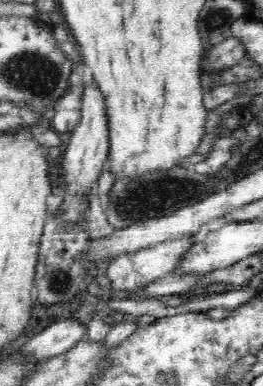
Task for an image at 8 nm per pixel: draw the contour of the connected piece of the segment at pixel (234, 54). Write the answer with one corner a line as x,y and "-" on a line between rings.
234,36
213,45
201,57
201,70
207,74
215,74
219,70
229,70
244,59
245,47

